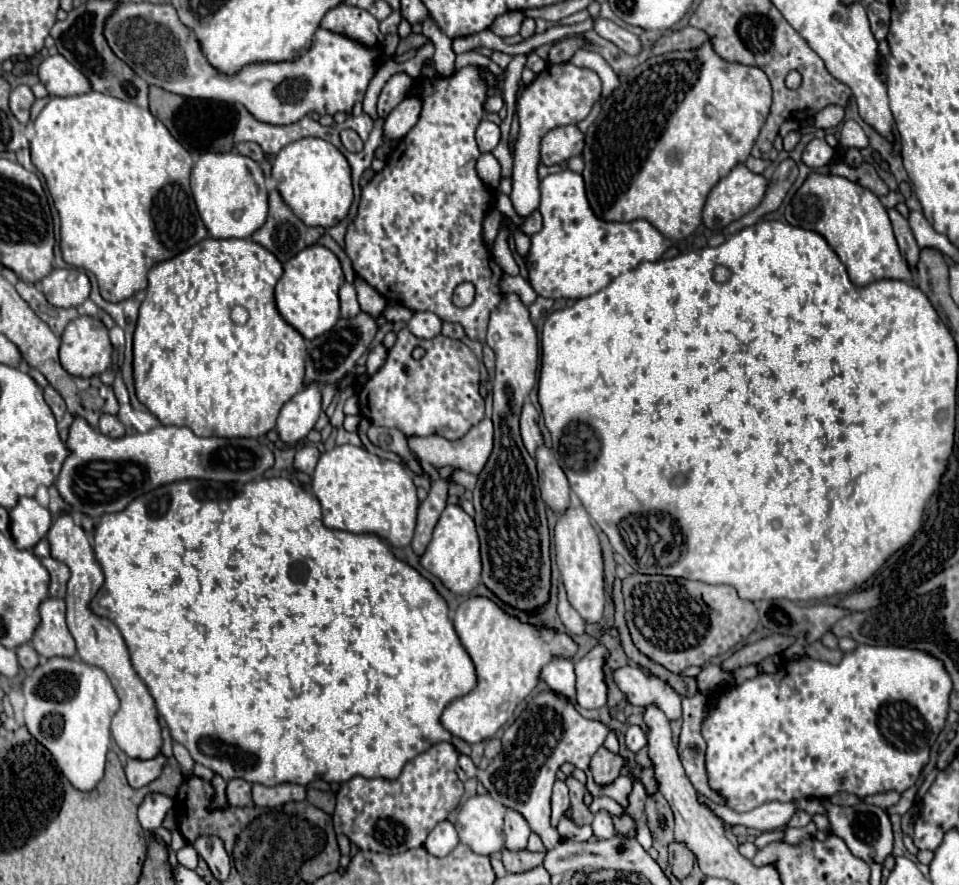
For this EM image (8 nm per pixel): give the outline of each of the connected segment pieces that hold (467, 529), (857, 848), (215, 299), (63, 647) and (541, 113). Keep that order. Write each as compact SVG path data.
M448 504L442 512L432 542L428 544L424 556L420 558L420 564L438 576L446 588L450 588L456 594L470 594L480 584L482 574L482 562L480 562L480 540L476 534L474 520L462 510L462 506Z
M822 800L822 806L826 808L826 816L830 820L830 828L832 832L842 838L846 842L846 846L850 848L850 852L858 858L862 858L864 862L872 864L884 864L886 856L892 854L894 848L894 834L892 834L892 824L890 818L886 814L886 810L878 808L878 806L870 806L870 804L856 804L856 806L834 806L830 800Z
M204 238L196 246L184 250L182 254L156 264L148 272L148 288L146 298L140 306L140 316L134 330L134 380L136 380L136 396L138 400L162 422L172 426L186 426L196 436L226 436L226 438L258 438L276 426L276 416L280 408L300 392L304 378L304 362L306 362L306 342L304 336L292 328L278 312L274 302L274 286L280 280L284 268L280 260L258 242L250 238Z
M48 598L40 604L40 628L32 638L32 646L42 658L76 656L76 640L66 626L66 604L58 598Z
M570 62L548 66L544 72L536 76L532 84L528 84L518 100L518 118L520 118L520 132L514 150L514 174L512 174L512 204L520 216L528 216L538 208L540 190L538 190L538 174L536 168L540 164L538 150L540 138L558 126L578 124L582 122L592 106L598 102L602 92L602 82L598 74L590 68L580 68Z

